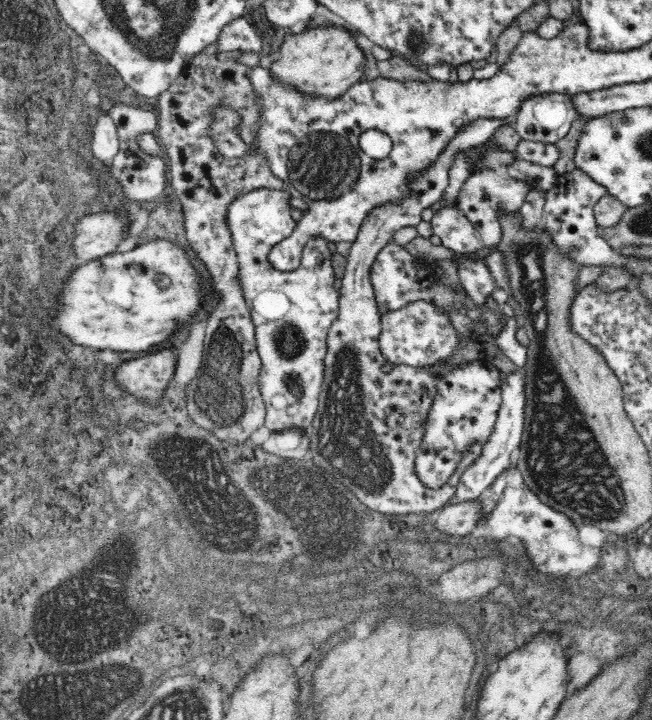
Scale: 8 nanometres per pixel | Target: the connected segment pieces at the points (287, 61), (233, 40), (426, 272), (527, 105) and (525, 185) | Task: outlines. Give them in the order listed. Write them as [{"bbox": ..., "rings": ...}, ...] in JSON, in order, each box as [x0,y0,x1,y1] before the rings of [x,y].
[{"bbox":[270,24,366,100],"rings":[[[334,24],[332,28],[304,30],[298,36],[286,36],[284,42],[286,44],[270,68],[270,76],[278,86],[300,92],[300,96],[308,100],[340,100],[364,76],[366,58],[362,50],[358,50],[356,40],[344,32],[340,24]]]},{"bbox":[216,18,262,52],"rings":[[[236,18],[230,24],[226,24],[216,40],[218,52],[260,52],[262,40],[254,32],[252,24],[248,24],[244,18]]]},{"bbox":[370,244,472,314],"rings":[[[388,244],[378,258],[372,264],[370,270],[370,280],[376,292],[376,300],[378,300],[378,310],[380,314],[384,312],[392,312],[392,310],[400,310],[416,300],[428,300],[428,302],[436,302],[436,306],[440,306],[444,312],[450,310],[450,304],[456,304],[456,308],[466,310],[472,308],[472,300],[468,298],[468,294],[452,294],[452,290],[448,290],[446,286],[442,286],[442,282],[434,276],[434,272],[430,270],[432,264],[424,262],[424,270],[416,270],[412,264],[412,258],[402,246],[398,244]]]},{"bbox":[512,94,580,146],"rings":[[[536,94],[536,96],[524,98],[524,102],[520,104],[518,112],[512,118],[514,120],[512,126],[522,140],[532,140],[532,142],[556,146],[556,142],[560,142],[564,136],[570,134],[572,124],[578,120],[578,116],[580,116],[578,104],[576,104],[574,96],[568,96],[568,94]]]},{"bbox":[456,170,532,248],"rings":[[[478,170],[472,176],[468,176],[468,180],[462,184],[458,202],[456,202],[456,210],[474,224],[474,228],[482,240],[482,248],[496,248],[504,234],[500,218],[516,216],[522,210],[524,200],[530,192],[532,192],[532,180],[530,182],[518,180],[512,176],[498,174],[496,170]]]}]

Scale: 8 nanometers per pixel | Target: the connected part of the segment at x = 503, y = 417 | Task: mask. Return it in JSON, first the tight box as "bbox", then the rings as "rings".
{"bbox":[456,370,526,504],"rings":[[[514,370],[502,376],[502,404],[498,410],[498,420],[496,420],[496,428],[494,434],[490,436],[490,440],[484,444],[482,448],[482,458],[472,464],[464,476],[460,478],[458,490],[456,490],[456,500],[460,504],[464,502],[474,502],[478,498],[484,496],[484,492],[494,484],[494,480],[512,464],[512,458],[518,454],[518,448],[522,444],[522,434],[524,434],[524,408],[526,408],[526,396],[524,396],[524,386],[526,386],[526,378],[524,378],[524,370]]]}

